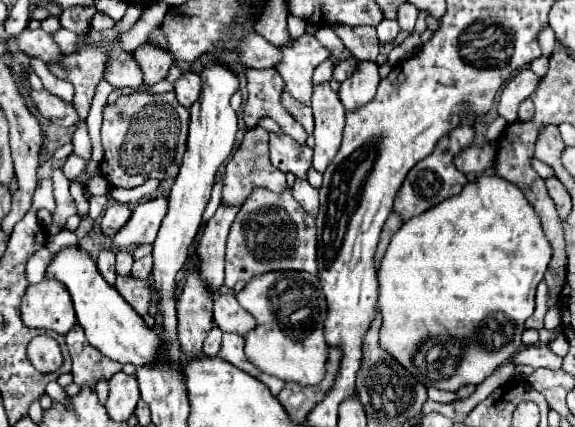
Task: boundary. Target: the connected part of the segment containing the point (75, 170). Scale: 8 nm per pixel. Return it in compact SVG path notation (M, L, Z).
M70 154L68 156L68 160L64 162L64 166L62 166L62 172L64 172L64 176L68 178L68 180L74 180L74 178L78 178L80 174L84 174L87 167L87 161L84 158L80 158L80 156L76 156L76 154Z

